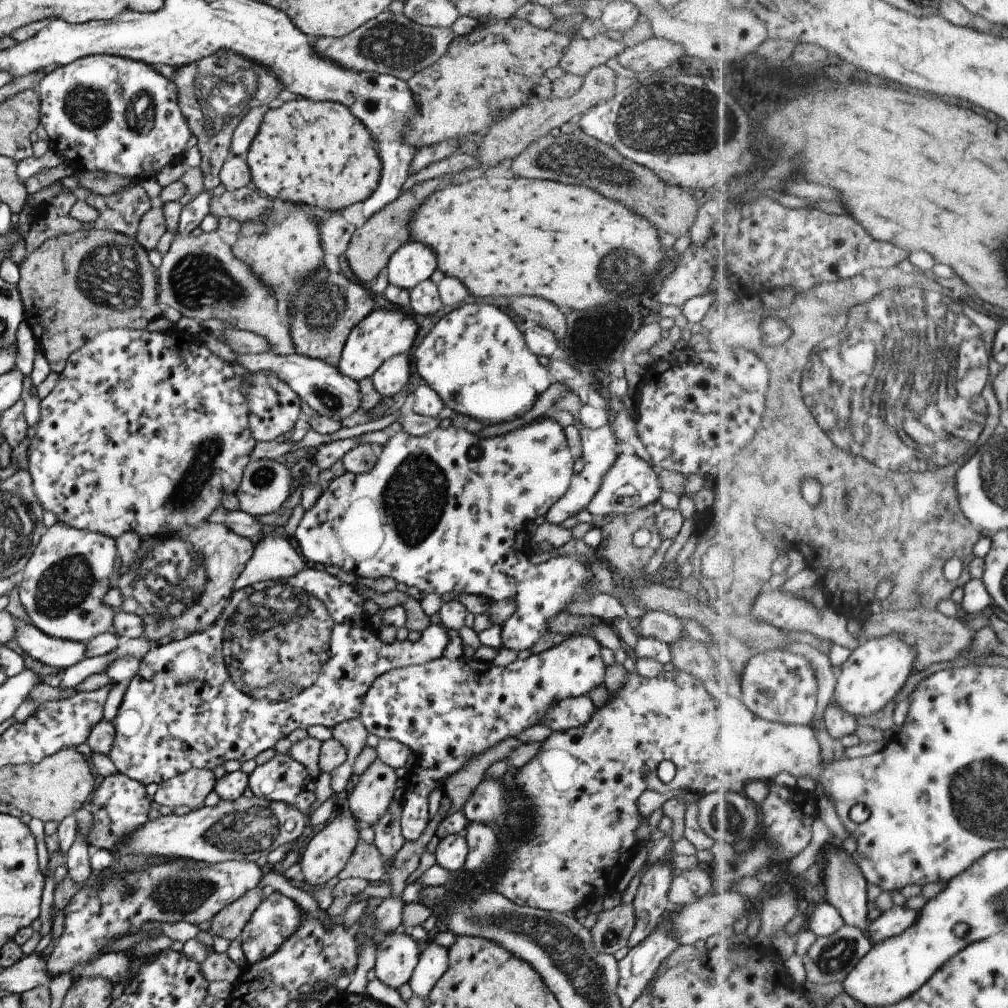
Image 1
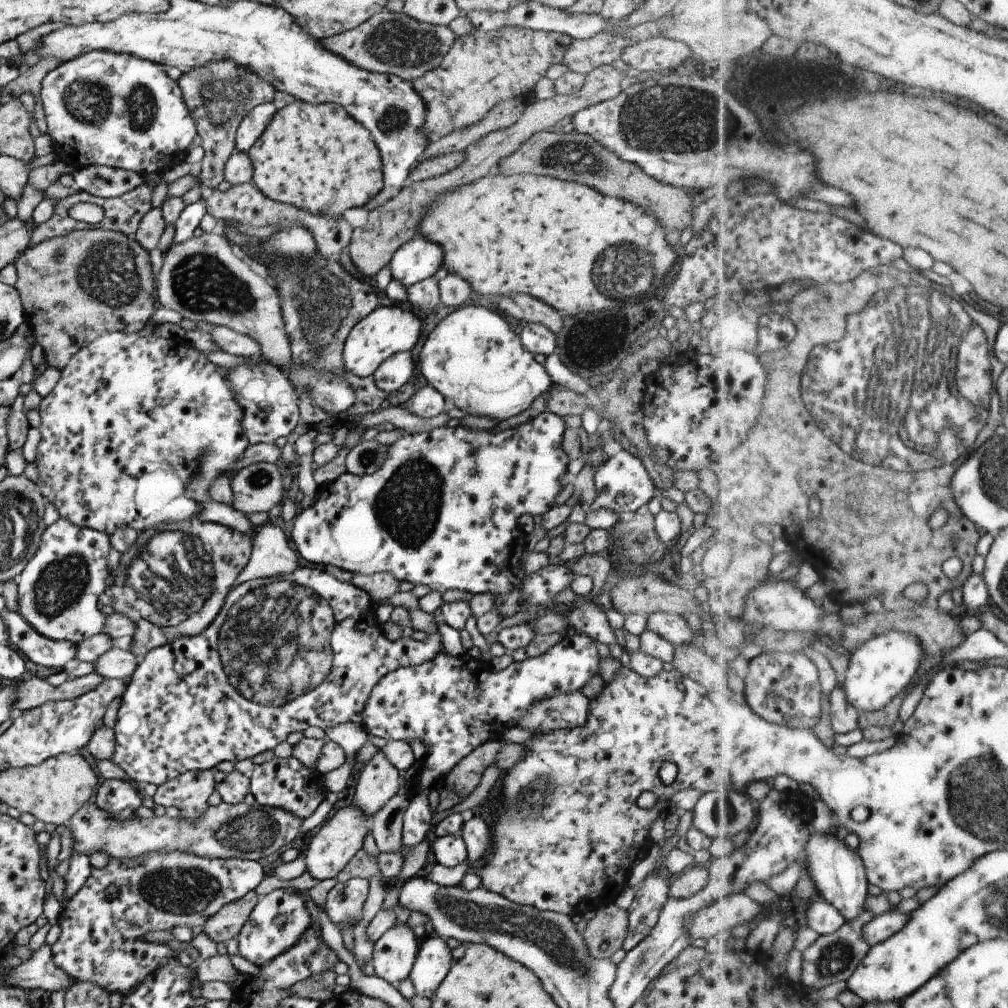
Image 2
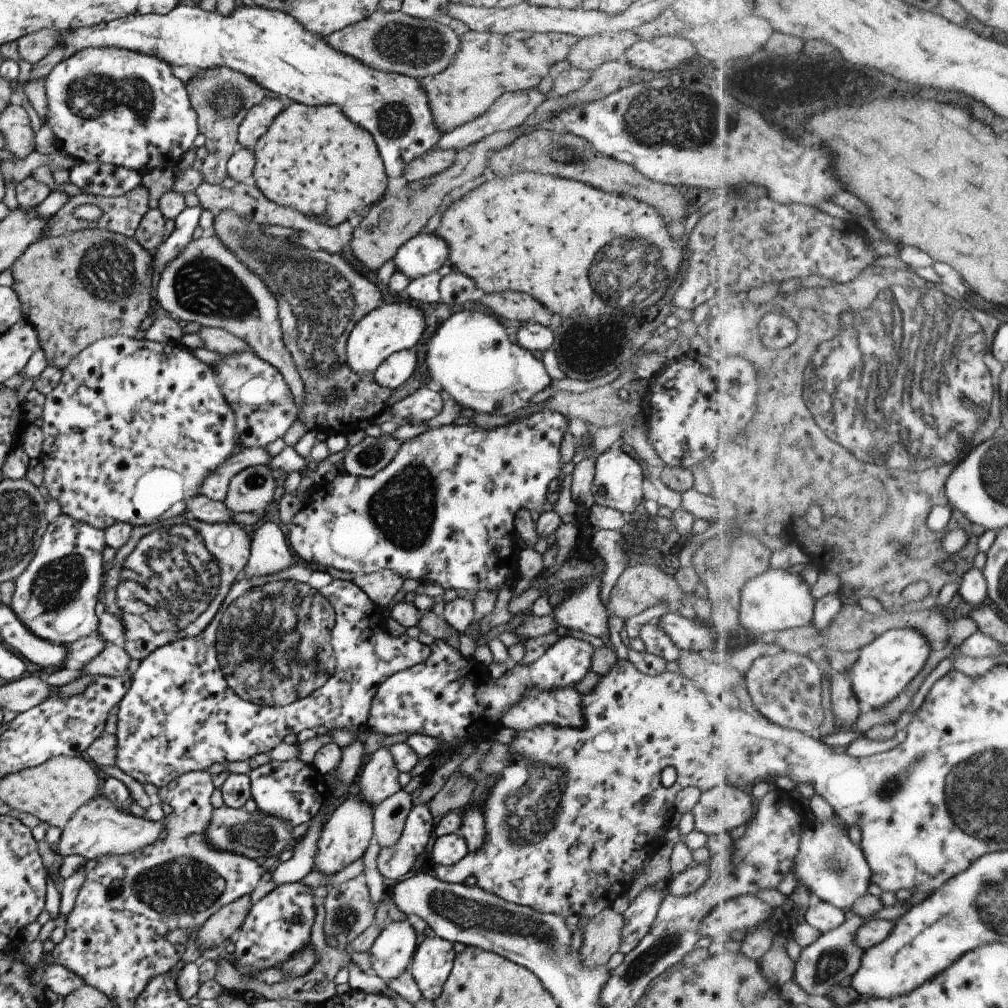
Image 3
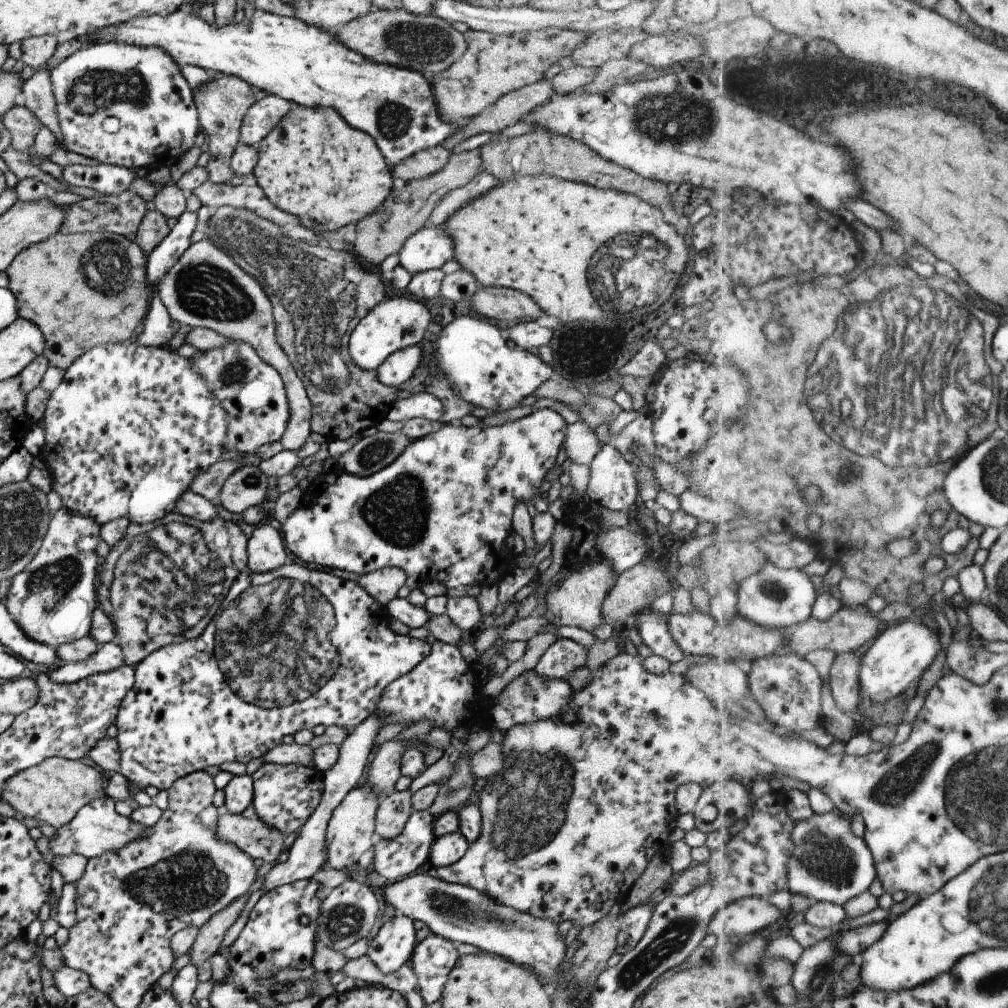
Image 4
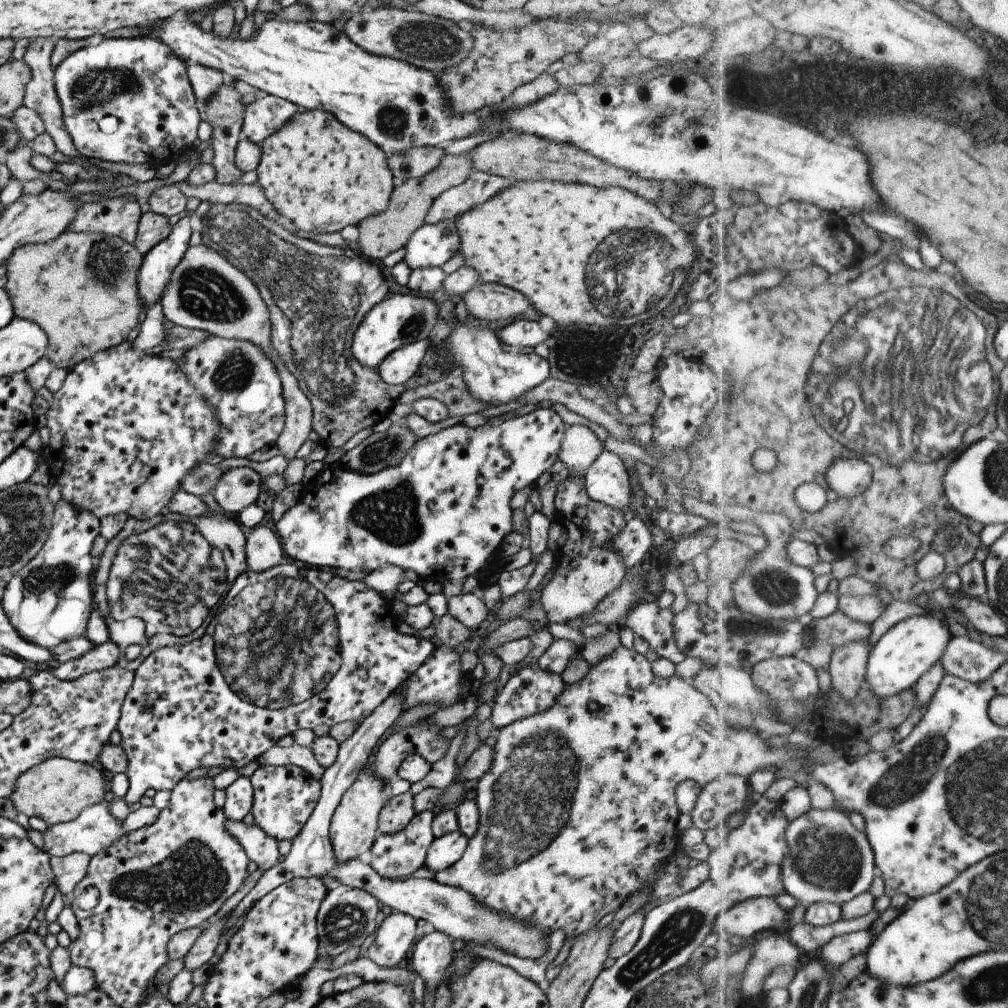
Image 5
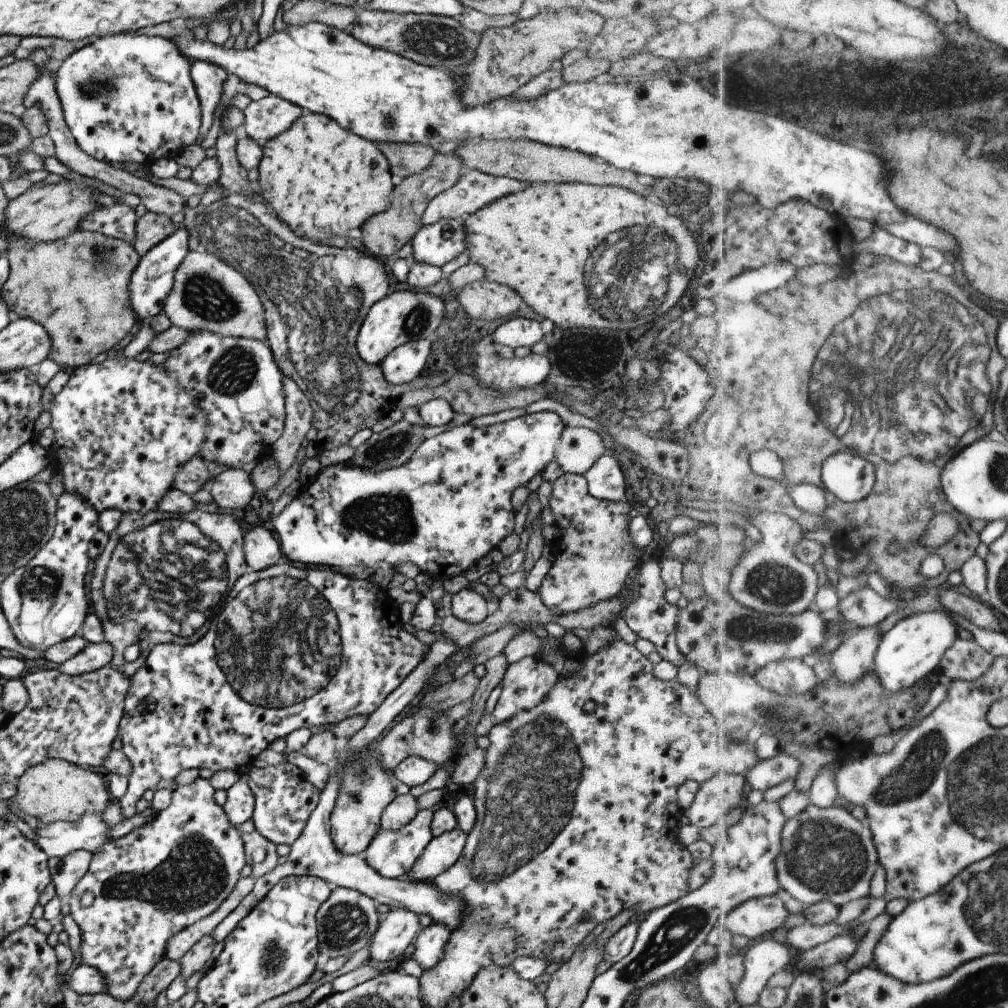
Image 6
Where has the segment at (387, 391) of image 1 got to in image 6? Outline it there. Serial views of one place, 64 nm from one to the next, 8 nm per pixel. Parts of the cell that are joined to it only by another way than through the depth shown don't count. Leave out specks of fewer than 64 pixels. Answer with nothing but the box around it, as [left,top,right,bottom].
[380,339,431,385]

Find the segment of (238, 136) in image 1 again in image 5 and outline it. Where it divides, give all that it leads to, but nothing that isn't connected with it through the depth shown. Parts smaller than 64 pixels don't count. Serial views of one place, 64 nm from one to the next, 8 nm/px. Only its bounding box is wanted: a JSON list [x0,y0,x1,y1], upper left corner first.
[240,94,297,144]

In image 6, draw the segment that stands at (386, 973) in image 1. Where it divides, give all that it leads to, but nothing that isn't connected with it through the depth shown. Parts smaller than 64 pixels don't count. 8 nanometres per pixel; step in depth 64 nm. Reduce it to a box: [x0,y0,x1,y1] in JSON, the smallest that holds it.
[369,907,419,966]

